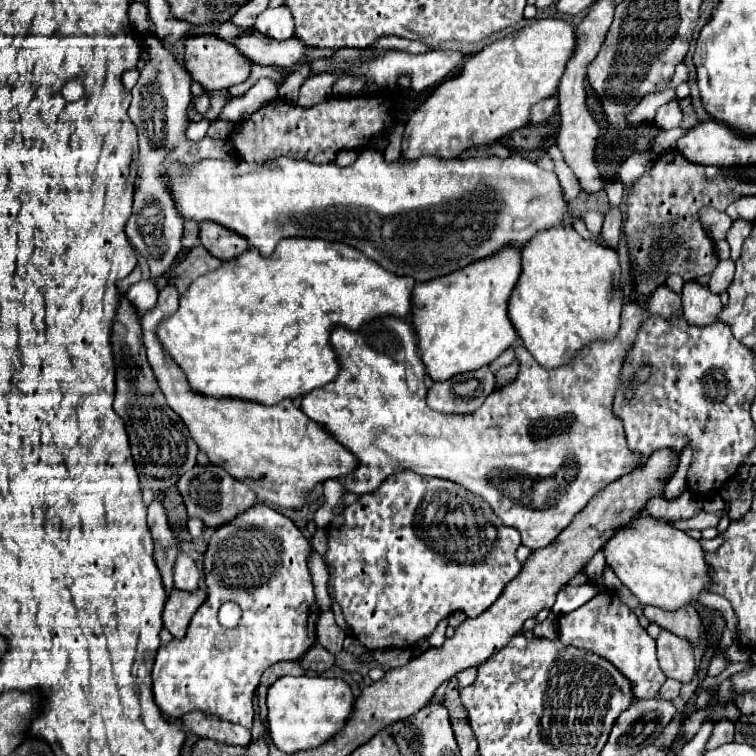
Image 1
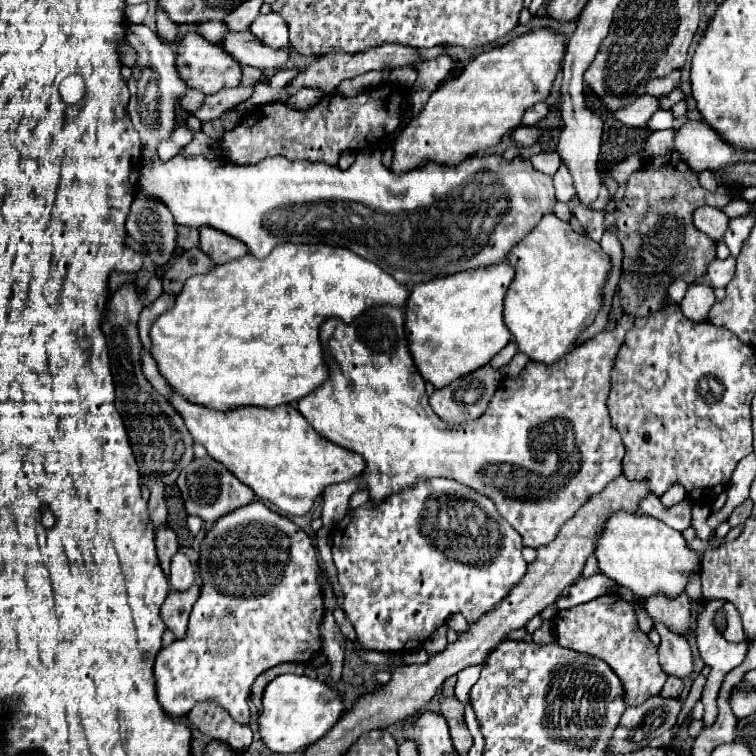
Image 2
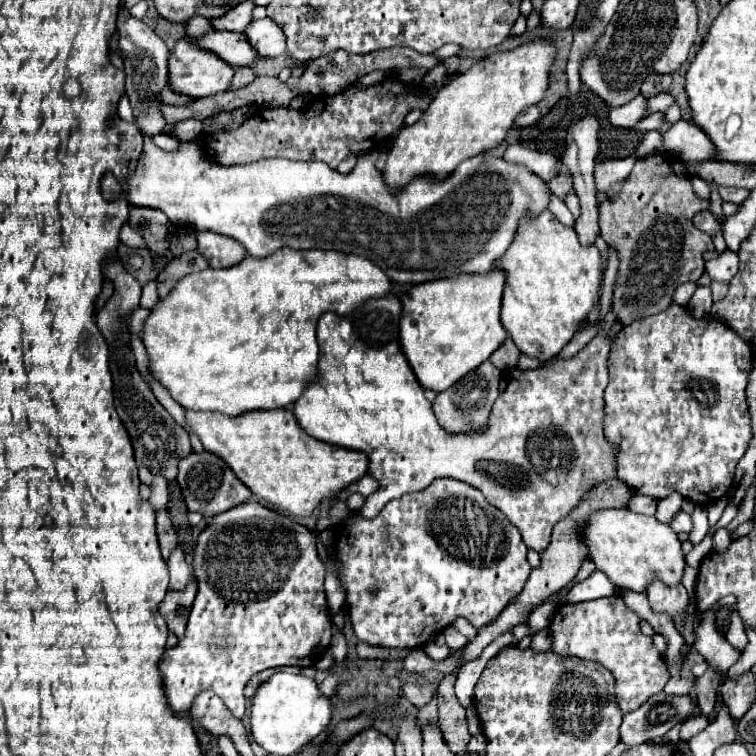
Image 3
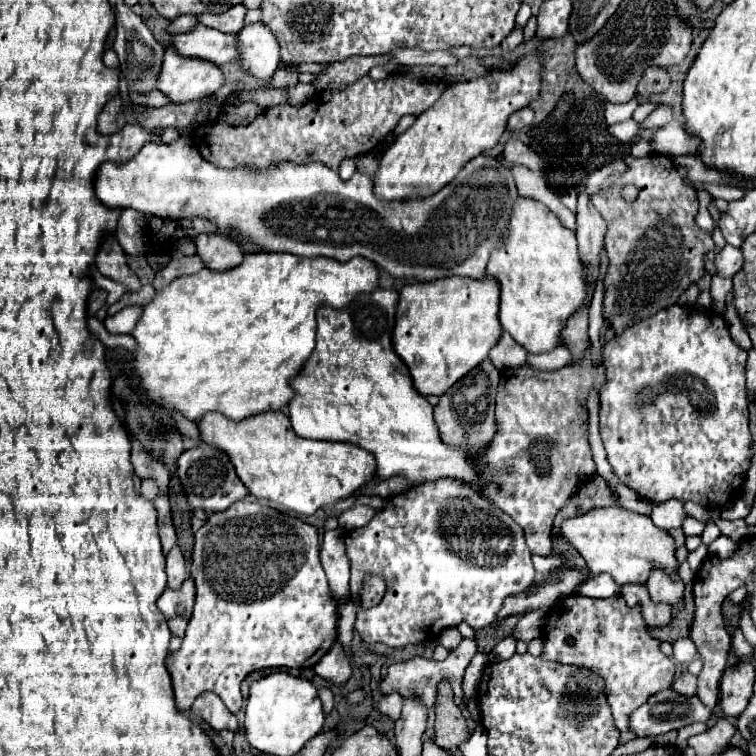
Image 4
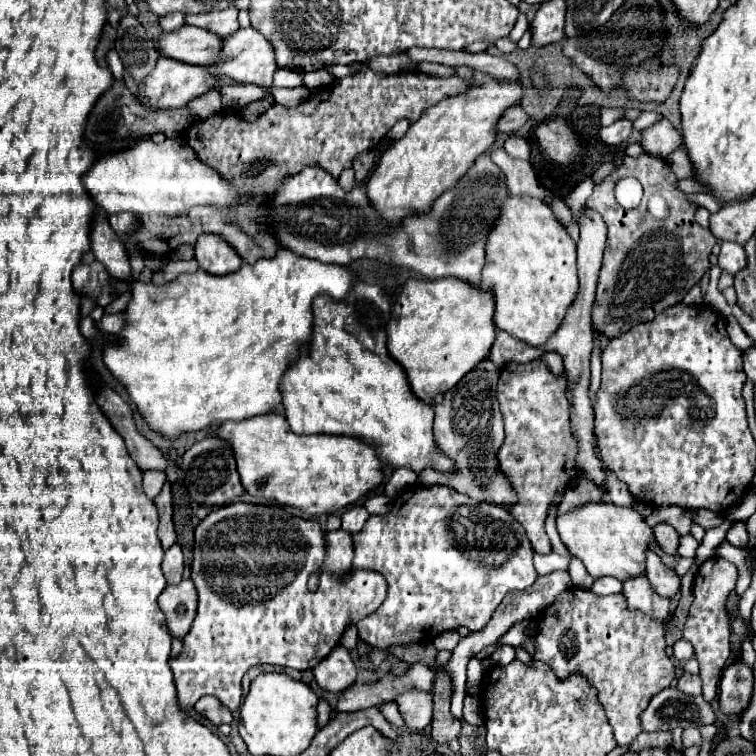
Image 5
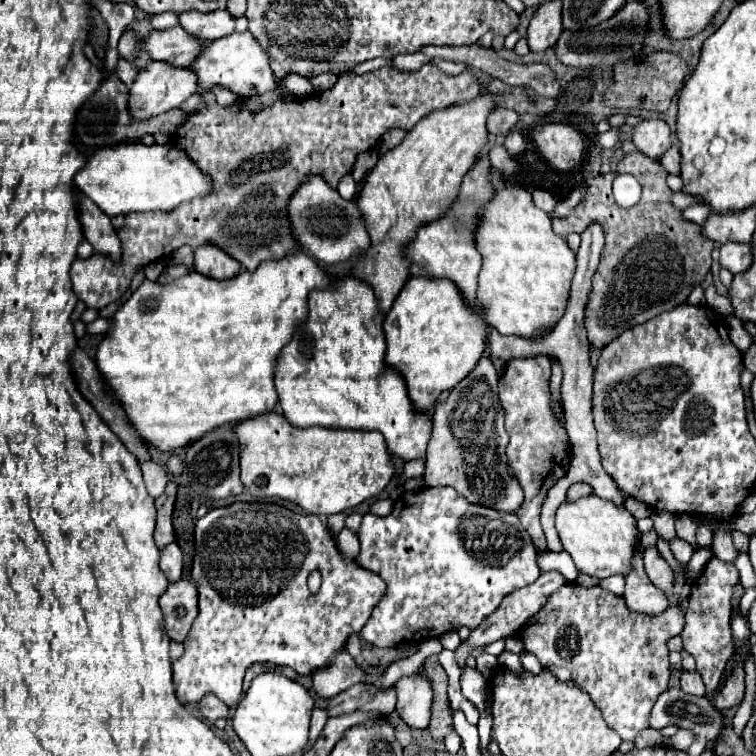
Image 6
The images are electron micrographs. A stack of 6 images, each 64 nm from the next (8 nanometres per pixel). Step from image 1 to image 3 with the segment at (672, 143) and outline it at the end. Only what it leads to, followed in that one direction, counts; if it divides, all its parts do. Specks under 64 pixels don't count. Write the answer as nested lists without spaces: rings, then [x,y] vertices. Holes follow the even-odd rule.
[[[656,130],[654,132],[648,132],[644,136],[642,144],[636,150],[636,156],[644,158],[644,156],[654,154],[654,152],[664,152],[664,148],[662,148],[662,132],[656,132]]]

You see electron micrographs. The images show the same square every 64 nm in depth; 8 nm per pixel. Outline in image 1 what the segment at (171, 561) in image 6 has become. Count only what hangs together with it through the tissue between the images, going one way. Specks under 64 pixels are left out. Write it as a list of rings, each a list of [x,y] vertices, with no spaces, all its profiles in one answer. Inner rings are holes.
[[[178,554],[174,564],[174,586],[178,590],[194,592],[198,590],[198,582],[200,582],[200,570],[196,562],[188,554]]]

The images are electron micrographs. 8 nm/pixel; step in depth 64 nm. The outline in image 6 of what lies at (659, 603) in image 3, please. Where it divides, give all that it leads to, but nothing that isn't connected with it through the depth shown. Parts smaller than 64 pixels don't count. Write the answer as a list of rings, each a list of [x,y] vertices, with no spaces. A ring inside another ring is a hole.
[[[656,548],[644,550],[644,568],[654,586],[658,586],[662,592],[670,592],[676,584],[672,568],[666,564],[666,560],[660,556]]]

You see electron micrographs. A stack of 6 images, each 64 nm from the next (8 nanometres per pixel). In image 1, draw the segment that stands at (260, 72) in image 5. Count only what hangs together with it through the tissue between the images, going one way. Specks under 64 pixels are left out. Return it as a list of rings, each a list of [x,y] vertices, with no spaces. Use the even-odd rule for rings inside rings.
[[[286,6],[268,8],[258,16],[254,28],[274,40],[286,40],[294,34],[294,16],[290,16],[290,8]]]

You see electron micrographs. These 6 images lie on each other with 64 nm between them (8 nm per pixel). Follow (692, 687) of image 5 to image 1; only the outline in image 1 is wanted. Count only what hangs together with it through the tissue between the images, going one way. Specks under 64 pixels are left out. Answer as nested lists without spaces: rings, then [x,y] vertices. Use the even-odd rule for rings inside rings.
[[[666,680],[664,686],[658,692],[658,698],[662,698],[662,700],[674,700],[680,694],[680,688],[682,688],[682,684],[678,680]]]

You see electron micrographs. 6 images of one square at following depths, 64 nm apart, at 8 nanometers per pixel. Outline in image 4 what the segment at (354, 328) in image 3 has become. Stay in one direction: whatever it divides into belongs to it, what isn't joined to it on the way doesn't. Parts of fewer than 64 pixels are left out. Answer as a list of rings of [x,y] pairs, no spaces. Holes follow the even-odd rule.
[[[378,288],[372,294],[360,294],[350,308],[334,310],[320,306],[316,312],[316,350],[308,358],[304,370],[294,380],[296,396],[290,400],[290,420],[294,432],[304,438],[342,442],[366,448],[376,458],[376,478],[404,478],[406,488],[416,488],[438,478],[456,478],[482,488],[486,500],[506,512],[524,530],[526,544],[532,554],[548,556],[552,552],[552,522],[556,512],[566,506],[582,486],[582,482],[596,474],[592,448],[588,442],[588,396],[606,382],[604,364],[594,364],[592,348],[584,352],[578,362],[570,362],[560,370],[544,372],[530,366],[508,368],[496,394],[496,434],[490,444],[478,454],[470,454],[466,446],[450,446],[438,436],[438,426],[432,416],[430,402],[414,388],[408,366],[394,352],[392,330],[396,324],[398,294],[394,290]],[[354,506],[354,508],[346,510],[346,512],[338,518],[338,522],[340,522],[340,526],[346,528],[346,530],[350,530],[350,528],[360,528],[360,526],[368,524],[376,514],[378,514],[378,510],[372,508],[372,506]]]

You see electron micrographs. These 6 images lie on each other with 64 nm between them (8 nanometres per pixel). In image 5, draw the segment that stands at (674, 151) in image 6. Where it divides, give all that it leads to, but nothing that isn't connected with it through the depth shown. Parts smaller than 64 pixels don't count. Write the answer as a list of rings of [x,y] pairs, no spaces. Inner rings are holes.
[[[678,148],[676,152],[672,152],[670,158],[668,158],[668,164],[670,164],[672,172],[678,176],[678,180],[696,176],[696,172],[694,172],[694,164],[690,164],[688,152],[686,152],[684,148]]]

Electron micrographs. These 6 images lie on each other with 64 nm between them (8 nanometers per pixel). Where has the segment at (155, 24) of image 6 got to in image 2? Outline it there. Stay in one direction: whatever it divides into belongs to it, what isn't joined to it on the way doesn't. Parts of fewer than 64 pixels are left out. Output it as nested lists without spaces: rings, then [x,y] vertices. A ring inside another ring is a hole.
[[[206,20],[200,24],[200,30],[198,30],[206,40],[210,42],[218,42],[218,36],[224,36],[228,32],[226,24],[224,22],[218,22],[218,20]]]

